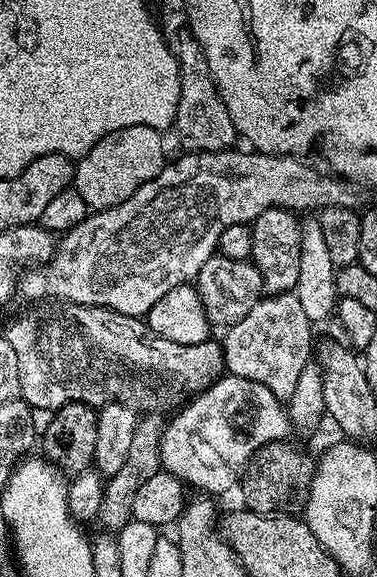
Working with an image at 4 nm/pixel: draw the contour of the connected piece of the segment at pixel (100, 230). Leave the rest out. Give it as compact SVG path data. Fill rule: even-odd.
M239 148L210 152L187 152L180 162L164 165L153 180L141 184L129 200L108 210L88 213L77 228L68 230L58 239L55 253L48 262L28 269L20 277L17 290L27 300L58 300L76 302L82 306L104 306L125 316L143 318L172 288L194 283L201 264L215 253L221 232L229 224L254 223L261 212L276 206L282 210L318 212L324 206L358 207L359 194L350 181L330 173L314 170L302 157L289 154L242 154Z

